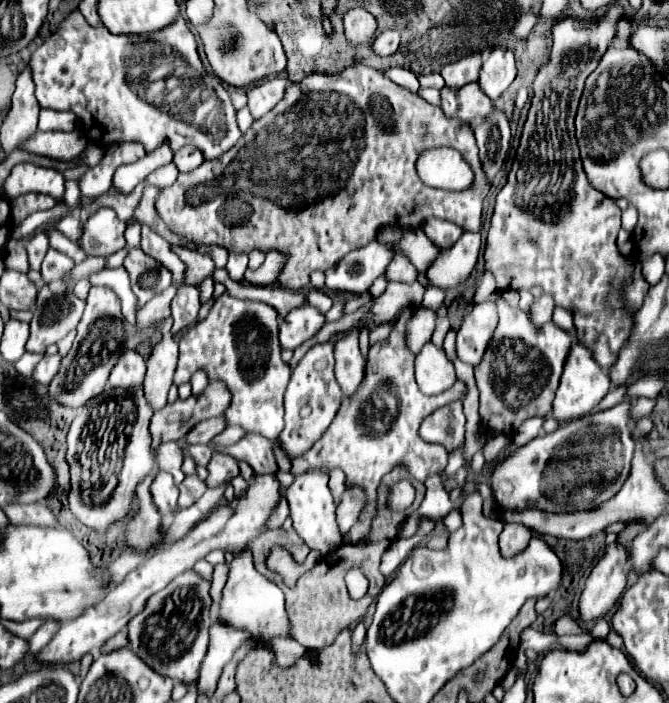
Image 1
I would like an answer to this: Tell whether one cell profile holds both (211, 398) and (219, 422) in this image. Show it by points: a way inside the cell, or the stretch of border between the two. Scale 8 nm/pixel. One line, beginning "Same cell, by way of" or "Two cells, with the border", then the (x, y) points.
Two cells, with the border (184, 439), (184, 437), (189, 433), (189, 430), (193, 428), (195, 424), (200, 424), (202, 421), (210, 420), (211, 418), (222, 415)

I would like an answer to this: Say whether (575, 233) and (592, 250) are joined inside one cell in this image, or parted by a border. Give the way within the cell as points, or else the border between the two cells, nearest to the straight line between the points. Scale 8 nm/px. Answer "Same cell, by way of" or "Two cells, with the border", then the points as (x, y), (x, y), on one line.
Same cell, by way of (583, 254)

